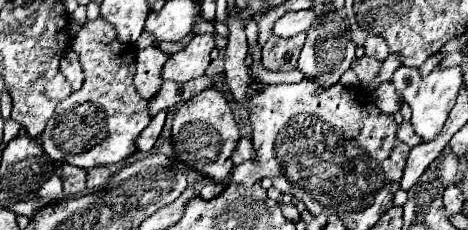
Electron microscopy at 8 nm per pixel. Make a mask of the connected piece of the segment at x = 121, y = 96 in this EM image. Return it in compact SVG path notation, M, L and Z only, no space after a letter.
M102 17L88 21L72 39L80 65L84 69L84 85L64 99L56 113L48 119L42 133L42 147L56 163L70 163L80 169L96 165L114 165L136 153L134 139L150 123L148 103L134 89L136 47L120 45L116 29Z

